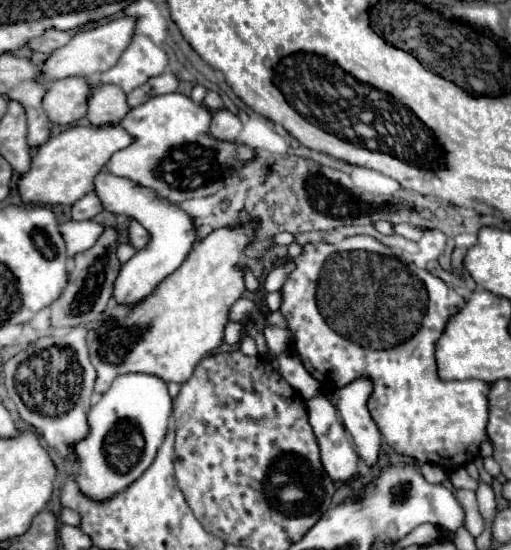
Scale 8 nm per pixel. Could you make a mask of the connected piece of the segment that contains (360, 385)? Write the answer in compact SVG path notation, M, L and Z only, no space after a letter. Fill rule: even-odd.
M356 379L332 393L334 405L342 417L346 431L352 435L360 459L374 467L380 451L380 431L372 421L366 401L372 393L370 379Z

